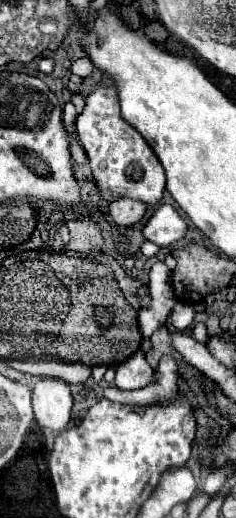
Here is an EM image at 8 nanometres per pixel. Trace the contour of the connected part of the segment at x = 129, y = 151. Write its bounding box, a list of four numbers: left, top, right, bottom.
[75,87,165,205]

